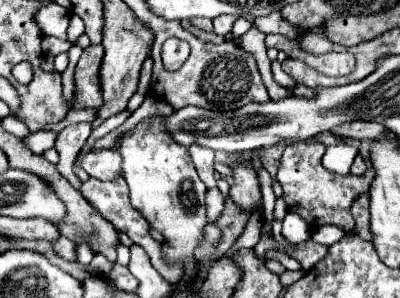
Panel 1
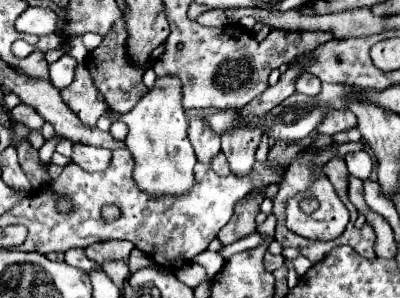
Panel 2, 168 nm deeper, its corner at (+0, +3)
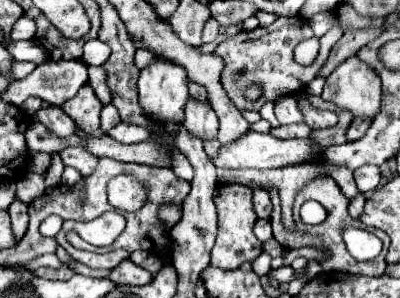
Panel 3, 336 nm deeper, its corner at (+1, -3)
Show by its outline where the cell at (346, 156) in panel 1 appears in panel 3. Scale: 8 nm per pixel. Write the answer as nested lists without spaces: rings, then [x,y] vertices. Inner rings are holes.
[[[361,166],[359,170],[355,170],[355,184],[359,188],[359,192],[371,192],[377,190],[379,186],[379,168],[377,166]]]

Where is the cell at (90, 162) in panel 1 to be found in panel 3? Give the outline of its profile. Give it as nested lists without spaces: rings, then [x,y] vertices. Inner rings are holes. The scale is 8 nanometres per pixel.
[[[65,148],[59,152],[59,156],[65,166],[79,170],[83,176],[91,176],[99,162],[99,158],[93,156],[91,152],[87,152],[85,148]]]

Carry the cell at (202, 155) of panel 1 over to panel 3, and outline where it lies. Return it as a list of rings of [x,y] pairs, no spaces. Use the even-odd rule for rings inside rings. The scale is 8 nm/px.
[[[193,96],[187,98],[183,126],[187,126],[187,130],[191,130],[191,134],[195,134],[203,140],[217,138],[217,130],[219,130],[217,114],[211,108],[211,104],[209,102],[199,102]]]

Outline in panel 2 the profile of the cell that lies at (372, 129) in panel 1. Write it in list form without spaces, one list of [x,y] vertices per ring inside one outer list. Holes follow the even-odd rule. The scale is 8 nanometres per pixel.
[[[336,110],[336,112],[330,112],[316,130],[332,136],[332,134],[338,134],[338,132],[352,130],[352,128],[356,128],[356,124],[358,124],[358,120],[350,110]]]

